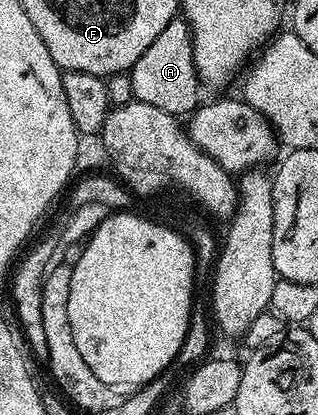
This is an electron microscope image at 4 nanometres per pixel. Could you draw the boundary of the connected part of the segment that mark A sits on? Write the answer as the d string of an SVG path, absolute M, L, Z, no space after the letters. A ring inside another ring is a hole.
M178 17L170 21L167 29L163 29L163 33L159 33L159 37L151 41L147 53L143 53L139 61L135 61L132 71L128 74L136 102L155 105L155 109L163 109L163 113L178 117L192 116L202 102L203 84L197 77L193 38L189 24L184 18Z

